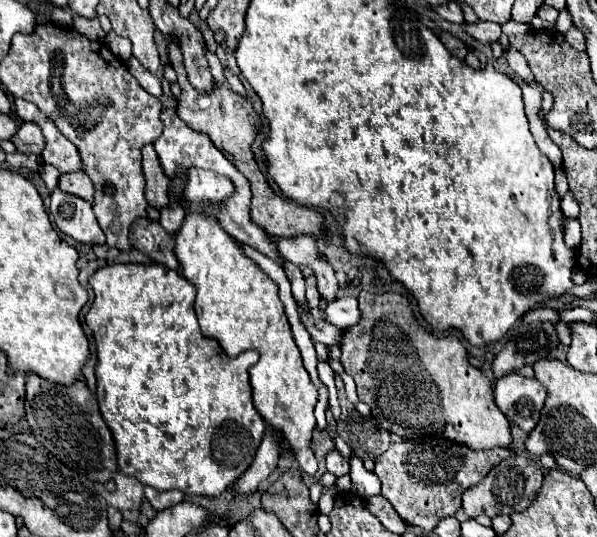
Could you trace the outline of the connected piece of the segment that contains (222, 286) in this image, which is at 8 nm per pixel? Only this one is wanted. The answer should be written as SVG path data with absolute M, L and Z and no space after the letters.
M190 168L184 200L188 202L186 218L174 238L174 254L182 266L182 274L196 288L196 316L202 334L220 342L228 356L238 356L244 350L258 350L260 360L250 368L252 398L262 418L284 432L284 440L296 452L300 468L314 474L318 462L310 450L312 432L316 428L314 406L318 392L302 364L302 354L294 342L290 322L278 296L278 284L244 254L242 244L232 238L216 216L206 214L206 208L222 206L236 192L230 178L216 172Z

